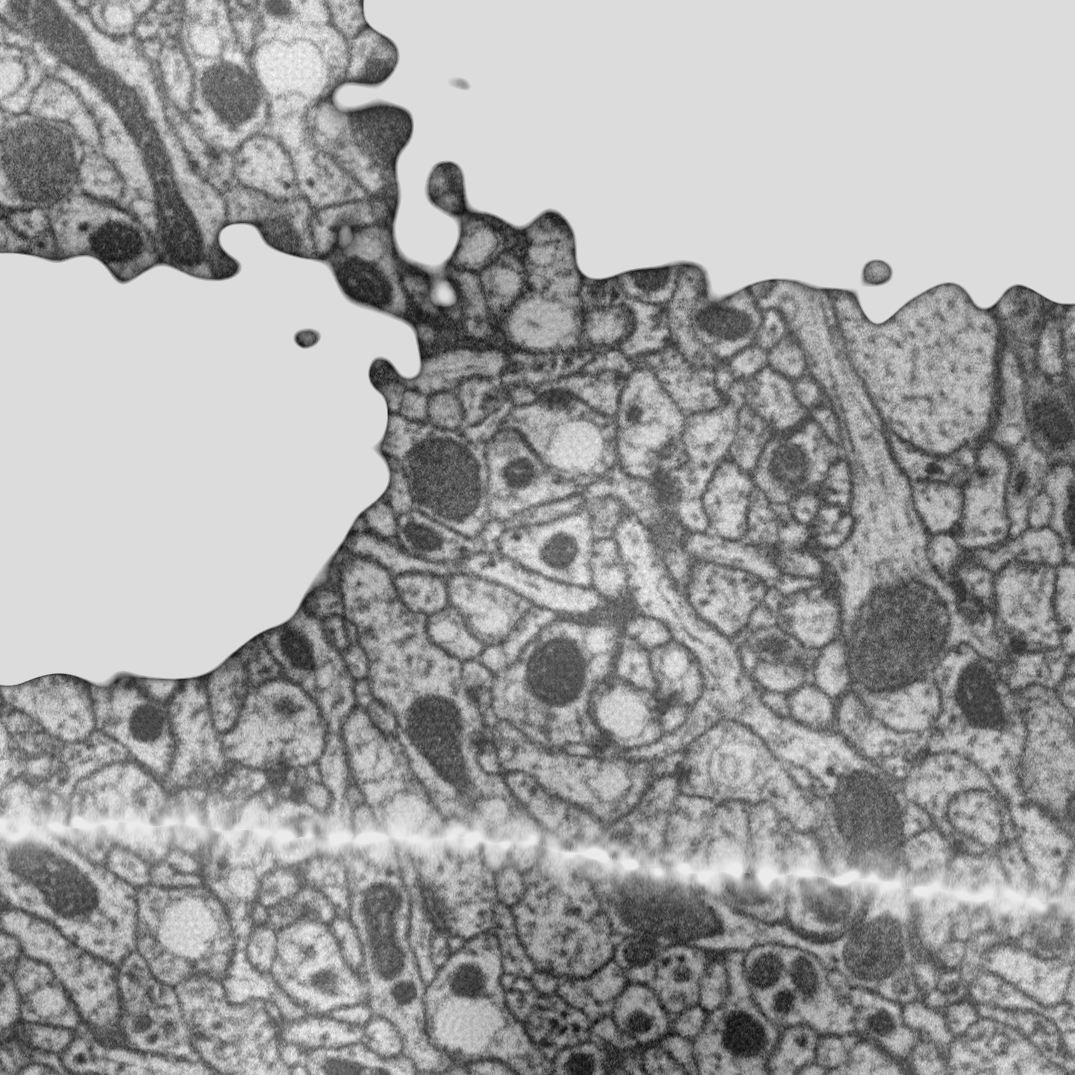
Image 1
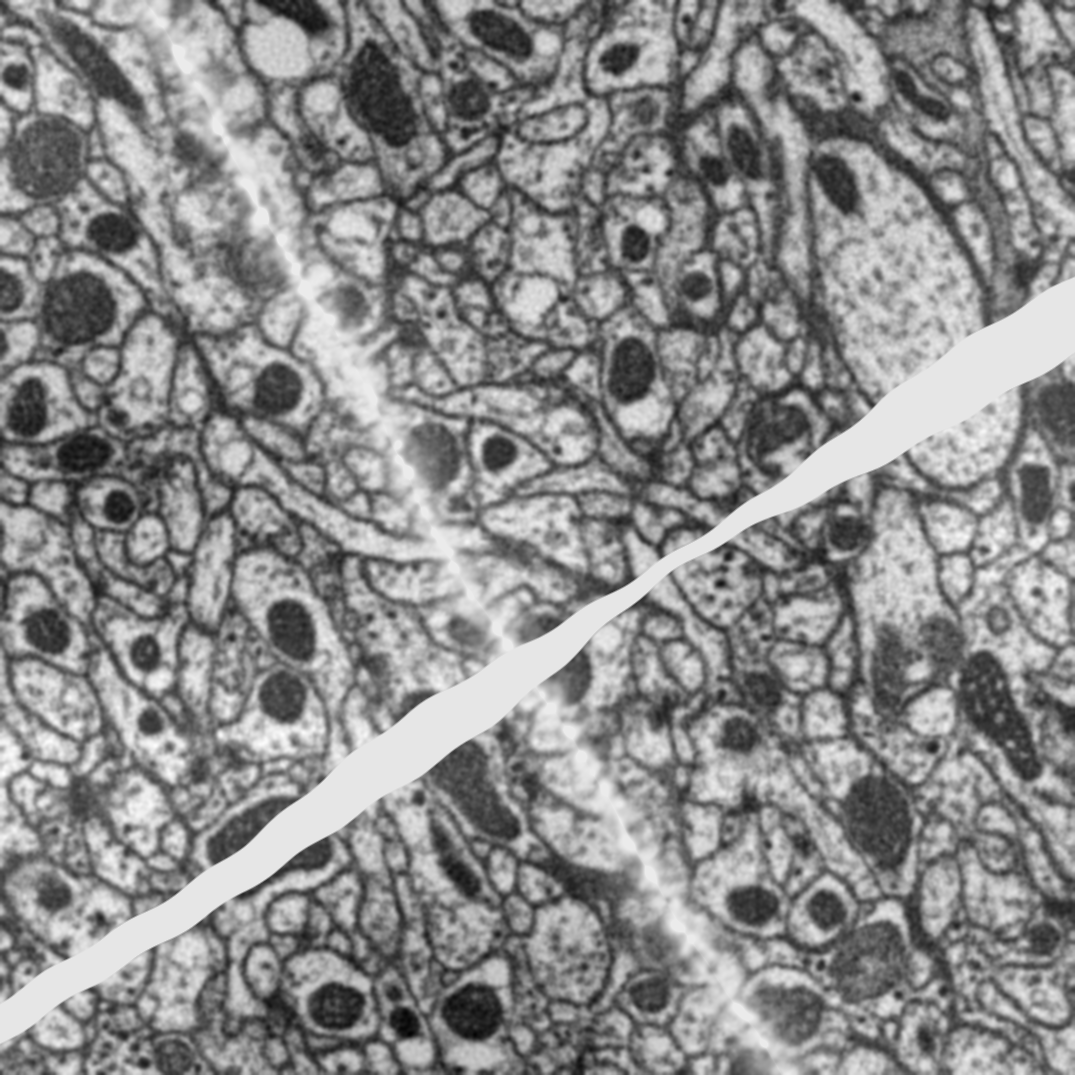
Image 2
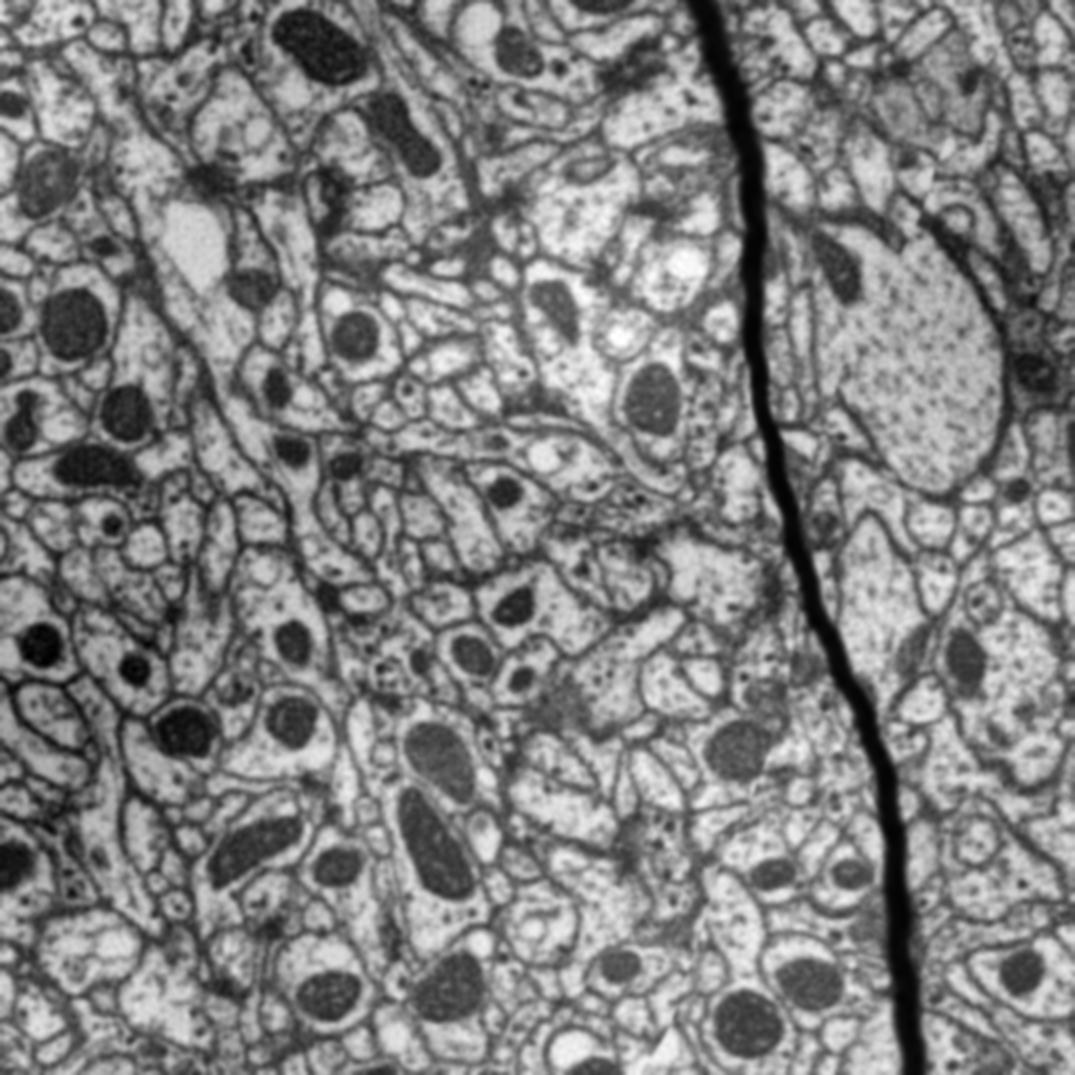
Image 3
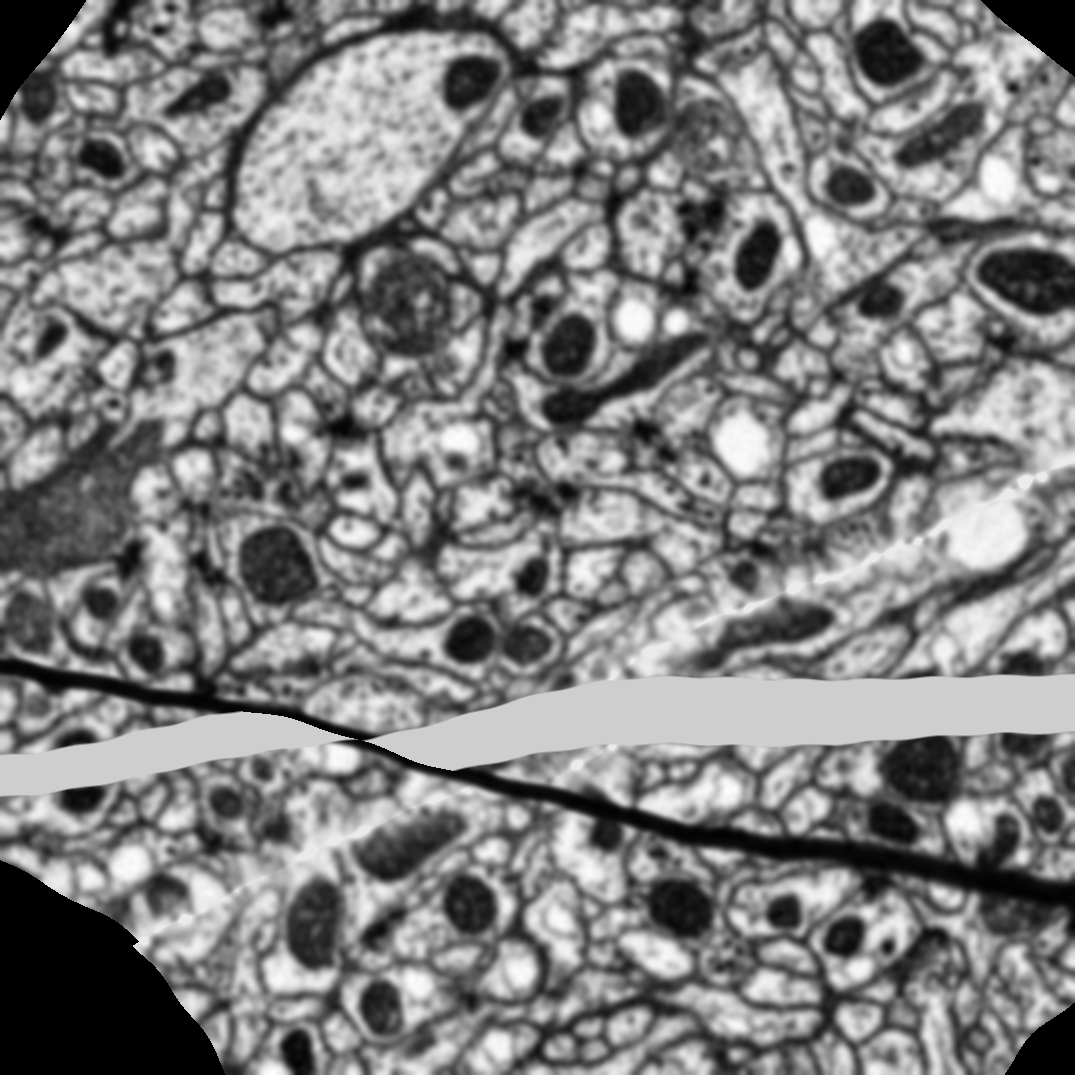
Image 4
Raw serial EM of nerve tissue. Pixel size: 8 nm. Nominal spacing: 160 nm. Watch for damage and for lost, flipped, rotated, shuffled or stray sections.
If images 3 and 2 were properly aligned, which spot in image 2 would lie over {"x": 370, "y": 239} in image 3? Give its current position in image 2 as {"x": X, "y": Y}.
{"x": 353, "y": 203}

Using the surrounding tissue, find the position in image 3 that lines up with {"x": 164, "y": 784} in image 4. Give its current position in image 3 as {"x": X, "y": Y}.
{"x": 668, "y": 995}

